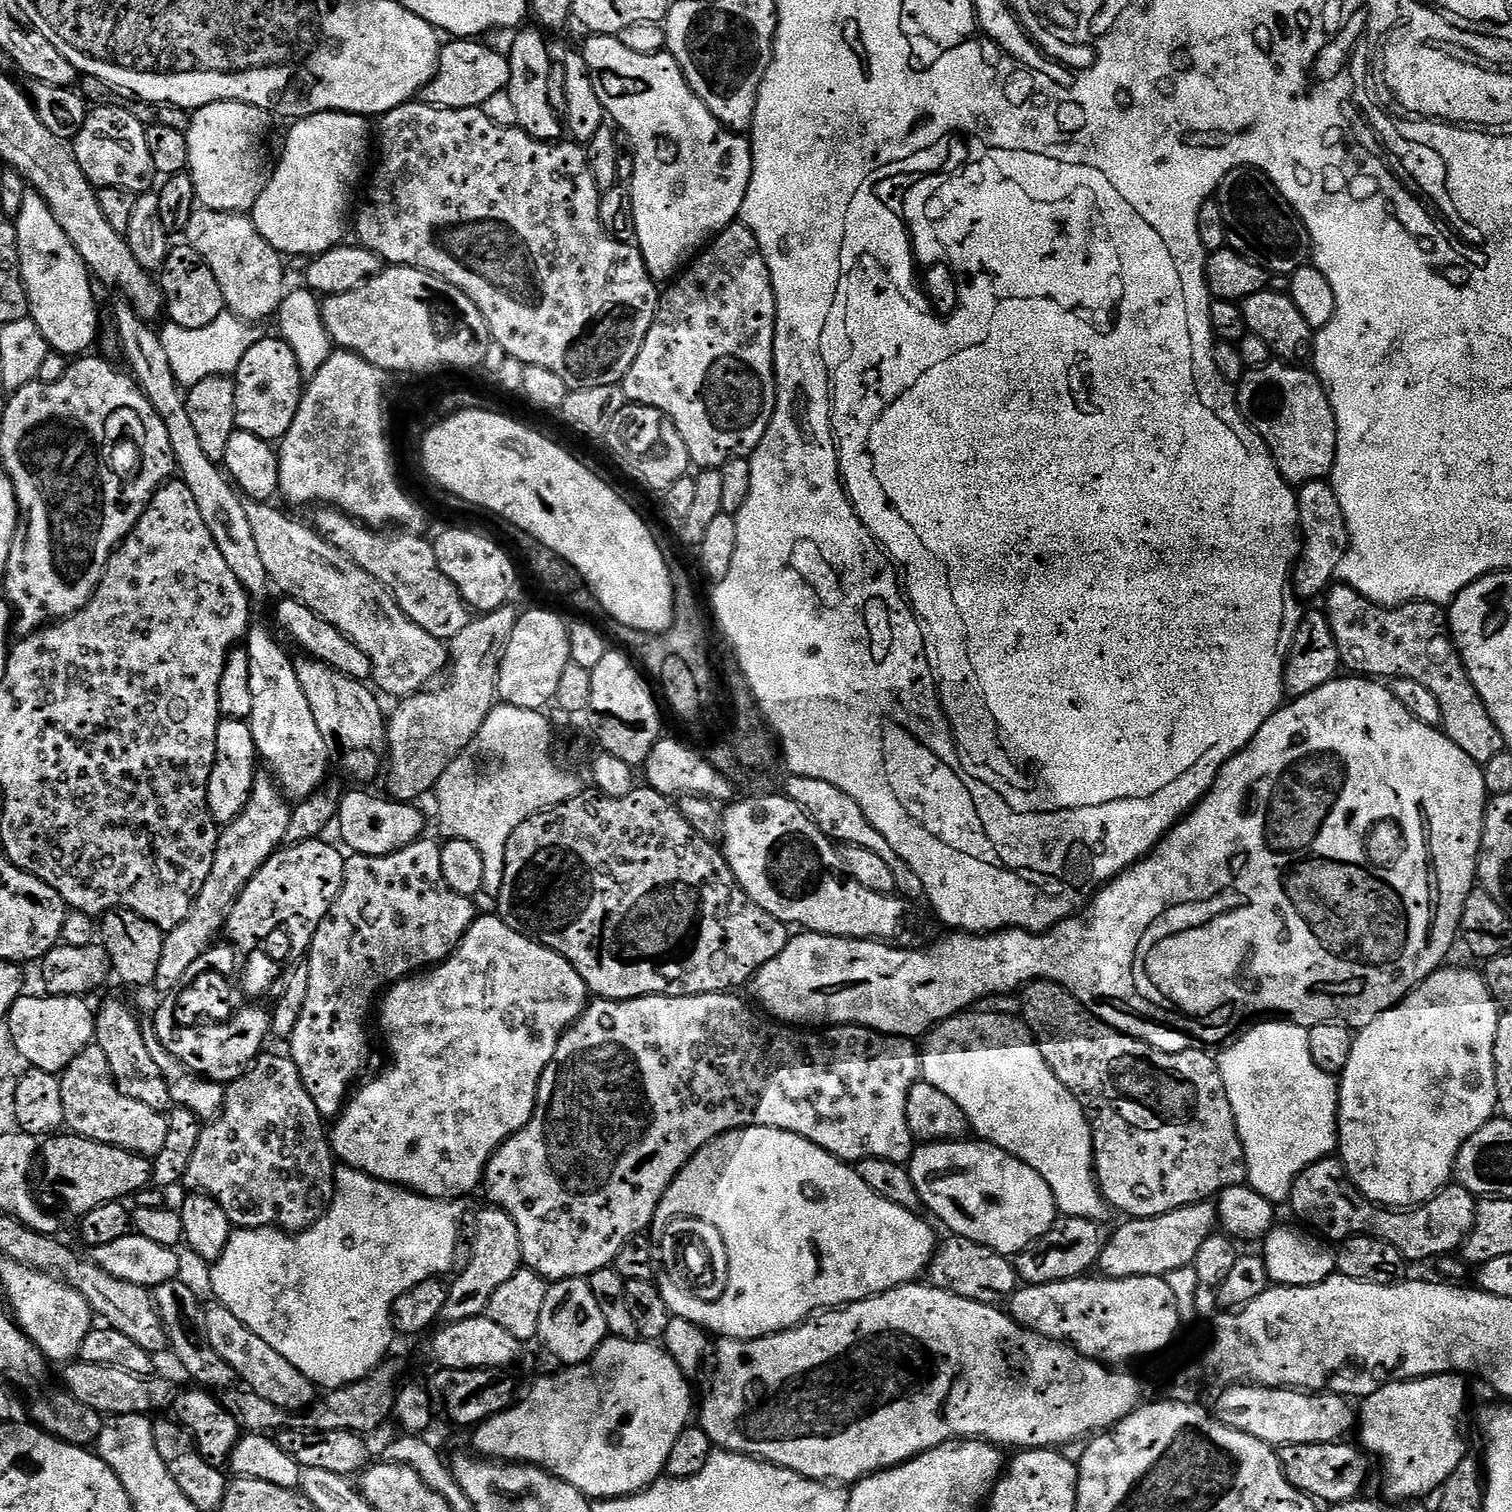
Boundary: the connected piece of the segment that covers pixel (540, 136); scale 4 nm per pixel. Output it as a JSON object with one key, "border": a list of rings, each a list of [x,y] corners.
{"border":[[[521,27],[513,35],[517,36],[513,38],[512,45],[506,48],[510,66],[510,82],[506,91],[510,103],[514,105],[515,127],[530,134],[535,140],[556,142],[562,136],[562,116],[561,113],[554,110],[554,106],[550,106],[550,70],[554,57],[548,53],[548,44],[544,41],[545,33],[539,27],[528,27]]]}

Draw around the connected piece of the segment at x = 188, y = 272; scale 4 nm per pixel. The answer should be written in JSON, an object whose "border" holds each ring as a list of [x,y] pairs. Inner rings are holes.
{"border":[[[187,242],[181,248],[169,247],[164,267],[158,273],[158,283],[164,293],[166,316],[171,323],[186,330],[202,330],[210,326],[219,316],[225,315],[226,309],[222,298],[222,286],[214,278],[214,270]]]}

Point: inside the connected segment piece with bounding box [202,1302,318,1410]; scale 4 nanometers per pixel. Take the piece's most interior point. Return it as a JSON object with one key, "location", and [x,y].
{"location":[276,1381]}

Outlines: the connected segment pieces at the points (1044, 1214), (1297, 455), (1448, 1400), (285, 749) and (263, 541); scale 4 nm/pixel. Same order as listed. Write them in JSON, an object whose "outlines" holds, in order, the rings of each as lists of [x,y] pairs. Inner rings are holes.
{"outlines":[[[[979,1138],[921,1143],[906,1167],[916,1187],[919,1203],[925,1204],[948,1227],[951,1235],[970,1238],[970,1242],[978,1242],[1003,1256],[1015,1257],[1016,1253],[1042,1238],[1058,1218],[1054,1194],[1050,1186],[1046,1186],[1046,1178],[1042,1178],[1038,1170],[1030,1170],[1026,1162]]],[[[1273,362],[1245,371],[1236,393],[1241,413],[1272,451],[1285,480],[1293,486],[1332,475],[1336,461],[1336,415],[1315,371],[1292,362]]],[[[1449,1374],[1446,1376],[1423,1376],[1421,1380],[1403,1380],[1397,1384],[1387,1384],[1382,1390],[1378,1390],[1374,1394],[1363,1397],[1361,1408],[1358,1408],[1358,1432],[1360,1428],[1360,1440],[1358,1444],[1365,1453],[1374,1455],[1380,1459],[1380,1464],[1384,1467],[1384,1492],[1389,1501],[1405,1502],[1404,1500],[1420,1500],[1423,1496],[1439,1493],[1440,1487],[1446,1482],[1446,1478],[1450,1478],[1450,1474],[1454,1474],[1454,1470],[1458,1466],[1458,1462],[1466,1459],[1464,1452],[1464,1436],[1460,1433],[1460,1419],[1464,1416],[1464,1403],[1468,1400],[1468,1388],[1464,1385],[1465,1377],[1460,1374]]],[[[253,623],[251,627],[249,627],[246,637],[246,647],[248,650],[248,657],[250,658],[250,694],[254,694],[254,710],[250,717],[250,723],[259,759],[263,761],[263,763],[264,760],[268,763],[269,769],[267,768],[267,771],[271,773],[276,783],[280,785],[285,797],[291,798],[296,802],[307,800],[309,796],[313,796],[325,783],[326,777],[324,777],[324,775],[327,774],[328,768],[330,769],[330,757],[326,750],[326,742],[322,742],[322,733],[318,731],[318,726],[314,722],[314,713],[310,711],[310,702],[306,702],[306,694],[302,694],[302,685],[298,683],[298,674],[296,673],[293,657],[288,657],[287,650],[272,637],[271,630],[264,624]]],[[[248,500],[246,503],[246,515],[248,515],[255,542],[258,545],[258,555],[262,557],[262,566],[266,566],[266,574],[268,575],[269,581],[271,581],[275,587],[277,584],[277,586],[284,591],[283,595],[285,597],[296,600],[299,604],[305,604],[310,610],[314,610],[314,614],[318,614],[327,624],[337,628],[343,636],[350,638],[360,650],[367,654],[372,662],[371,679],[373,681],[376,680],[377,685],[375,684],[375,687],[379,689],[385,697],[388,695],[396,696],[395,698],[403,698],[405,696],[412,696],[415,692],[425,691],[425,689],[435,681],[432,679],[434,679],[439,672],[441,675],[450,663],[450,652],[446,647],[445,641],[434,638],[434,634],[426,634],[426,630],[422,630],[422,626],[415,624],[413,620],[402,611],[398,606],[398,602],[392,596],[392,591],[388,589],[386,585],[382,582],[378,582],[378,578],[374,578],[374,574],[366,574],[366,570],[362,570],[362,566],[358,566],[353,560],[349,560],[345,552],[339,552],[332,543],[324,539],[324,537],[316,531],[315,527],[308,525],[307,528],[306,525],[299,524],[296,520],[291,520],[282,509],[275,508],[274,505],[275,503],[265,502],[263,500]]]]}

